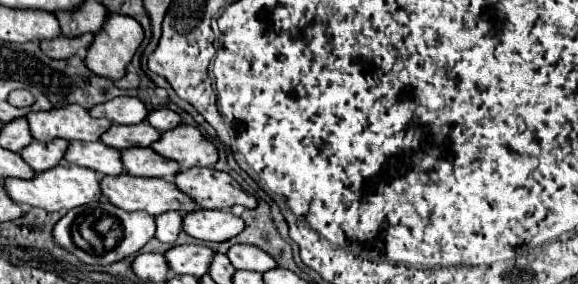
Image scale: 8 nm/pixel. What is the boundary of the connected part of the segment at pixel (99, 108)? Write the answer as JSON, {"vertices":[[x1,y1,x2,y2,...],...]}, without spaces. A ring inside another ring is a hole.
{"vertices":[[115,97,89,109,93,117,105,117,117,125,141,123,147,117,147,107,137,97]]}

